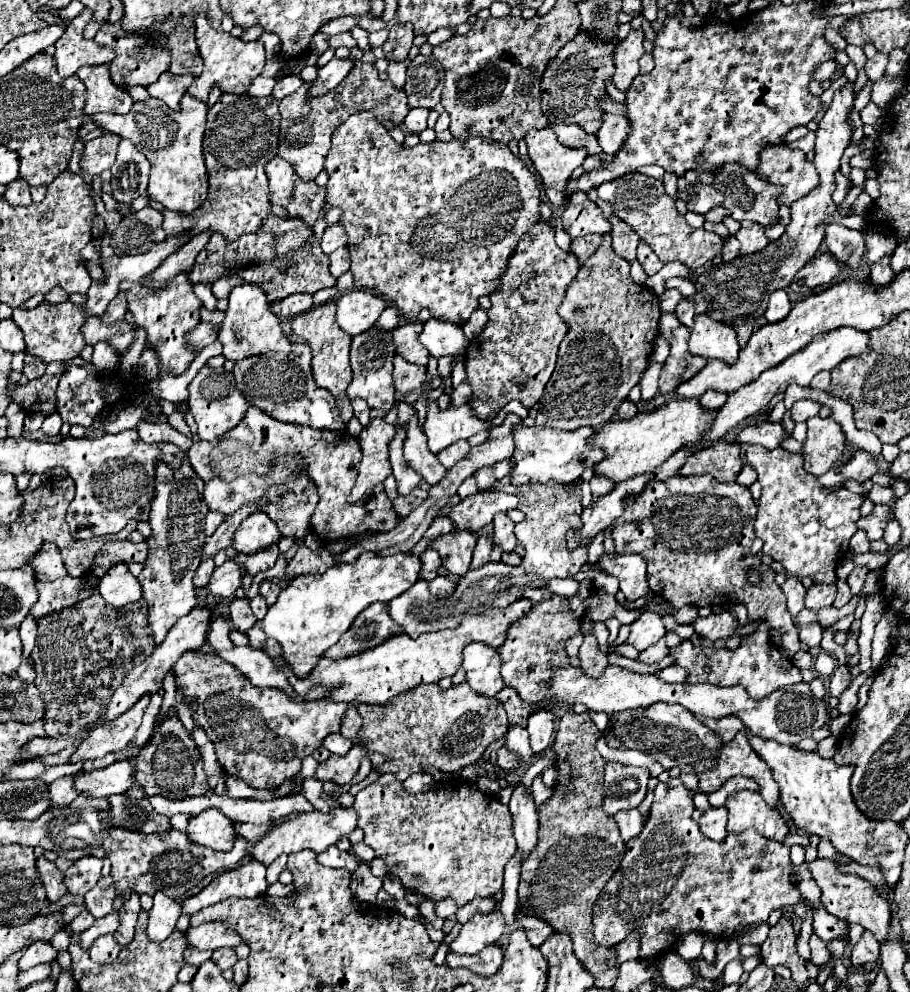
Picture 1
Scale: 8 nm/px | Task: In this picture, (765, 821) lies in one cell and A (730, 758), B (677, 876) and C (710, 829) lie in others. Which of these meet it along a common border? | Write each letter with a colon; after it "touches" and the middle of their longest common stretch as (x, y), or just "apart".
A: touches (766, 801)
B: touches (755, 831)
C: touches (726, 818)

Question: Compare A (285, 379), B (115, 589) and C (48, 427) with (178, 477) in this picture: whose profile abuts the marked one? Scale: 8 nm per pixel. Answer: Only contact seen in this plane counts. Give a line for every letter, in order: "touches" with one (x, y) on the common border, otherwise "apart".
A: apart
B: touches (141, 587)
C: apart

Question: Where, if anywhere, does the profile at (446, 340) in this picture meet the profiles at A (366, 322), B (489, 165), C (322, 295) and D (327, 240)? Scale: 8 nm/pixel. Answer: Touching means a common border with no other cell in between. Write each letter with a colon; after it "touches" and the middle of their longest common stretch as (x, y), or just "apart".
A: apart
B: touches (445, 321)
C: apart
D: apart

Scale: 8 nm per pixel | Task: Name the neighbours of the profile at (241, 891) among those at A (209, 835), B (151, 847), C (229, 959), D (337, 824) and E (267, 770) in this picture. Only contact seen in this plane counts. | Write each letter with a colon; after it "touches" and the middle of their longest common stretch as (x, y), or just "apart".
A: apart
B: touches (232, 868)
C: apart
D: touches (259, 861)
E: apart

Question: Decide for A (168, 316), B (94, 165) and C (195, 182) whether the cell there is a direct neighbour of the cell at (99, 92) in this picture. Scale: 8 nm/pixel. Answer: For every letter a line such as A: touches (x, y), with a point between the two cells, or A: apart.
A: apart
B: apart
C: touches (113, 112)

